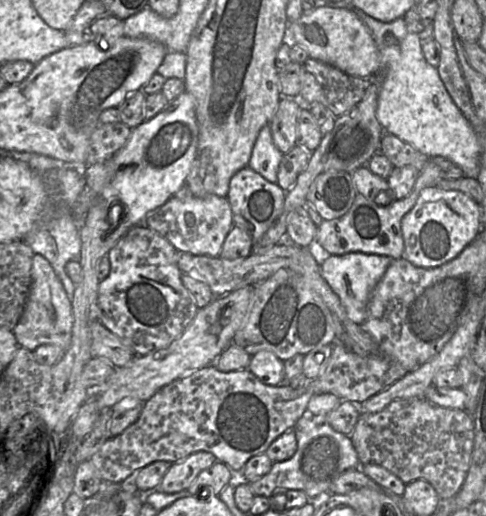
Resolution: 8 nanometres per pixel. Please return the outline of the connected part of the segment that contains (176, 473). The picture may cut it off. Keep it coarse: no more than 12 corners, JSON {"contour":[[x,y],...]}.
{"contour":[[195,452],[171,464],[157,489],[187,490],[198,474],[216,461]]}

